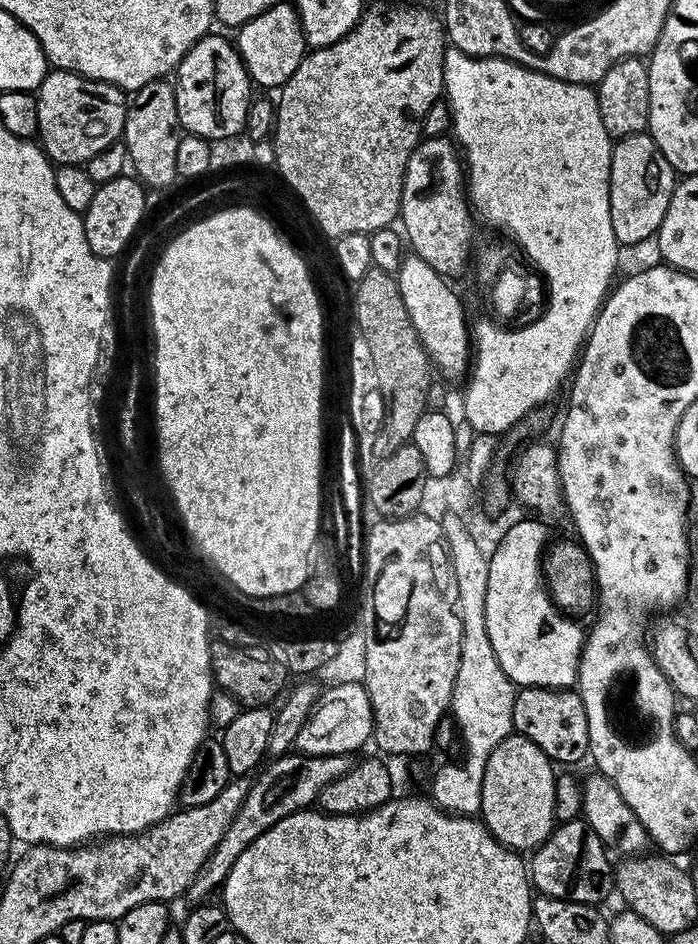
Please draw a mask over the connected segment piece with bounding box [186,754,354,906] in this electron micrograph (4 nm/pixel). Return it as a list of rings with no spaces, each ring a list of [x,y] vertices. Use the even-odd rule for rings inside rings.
[[[285,754],[275,757],[271,761],[272,765],[269,763],[252,780],[250,790],[242,802],[238,814],[234,814],[234,822],[230,822],[230,830],[226,830],[226,834],[222,834],[222,842],[218,842],[218,846],[214,846],[214,854],[210,854],[210,858],[206,858],[206,862],[202,862],[202,870],[198,870],[194,882],[190,882],[186,893],[189,905],[205,903],[211,897],[208,895],[215,888],[217,891],[223,885],[234,862],[238,862],[238,858],[242,858],[242,850],[246,850],[250,846],[250,842],[254,842],[262,834],[266,834],[266,830],[270,830],[270,826],[282,822],[282,818],[315,805],[320,799],[320,791],[330,782],[334,782],[334,778],[342,778],[342,774],[346,774],[352,769],[354,763],[351,755],[292,755]]]

